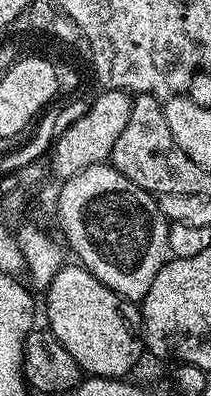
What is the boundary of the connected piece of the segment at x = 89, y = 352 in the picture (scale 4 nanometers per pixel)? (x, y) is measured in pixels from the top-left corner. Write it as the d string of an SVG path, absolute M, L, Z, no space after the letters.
M77 263L63 264L62 268L56 272L51 285L44 292L46 298L46 321L51 333L60 339L60 343L76 359L76 363L82 369L83 374L92 377L116 377L119 379L130 375L134 369L134 364L144 357L144 341L140 336L140 325L130 313L125 313L124 302L121 297L116 296L100 279L96 279L92 274L83 269Z

